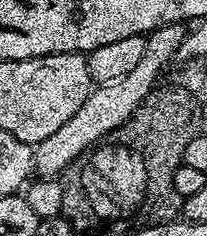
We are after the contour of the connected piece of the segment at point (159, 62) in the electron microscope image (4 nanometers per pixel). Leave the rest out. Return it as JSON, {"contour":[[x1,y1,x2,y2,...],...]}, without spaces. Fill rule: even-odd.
{"contour":[[183,23,167,24,151,32,144,41,146,51,142,54,142,62,138,62,138,66,134,66,134,70,130,70,126,78,93,87,86,102,82,102,82,107,74,113,74,118,70,118,70,122,64,123,54,134,50,134,50,138,35,145,32,154,35,175,40,178,59,177,63,168,71,169,74,162,79,161,89,150,95,149,116,128,121,128,130,114,134,114,136,107,157,87,159,80,156,79,159,78,160,71,176,60,176,51,178,46,182,46,185,35]]}

